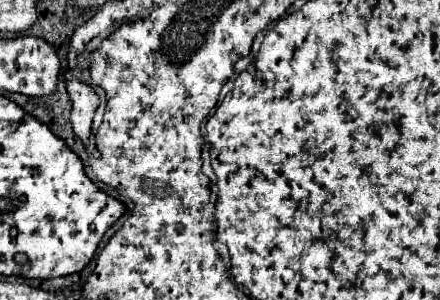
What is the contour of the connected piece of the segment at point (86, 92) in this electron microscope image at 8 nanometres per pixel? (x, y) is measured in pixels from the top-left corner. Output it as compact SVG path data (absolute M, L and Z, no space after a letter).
M77 80L67 84L67 92L69 98L73 102L73 110L71 110L71 124L75 134L81 138L85 146L89 144L91 136L91 124L93 124L93 116L95 110L99 106L99 98L95 94L95 90L91 86L85 86Z

